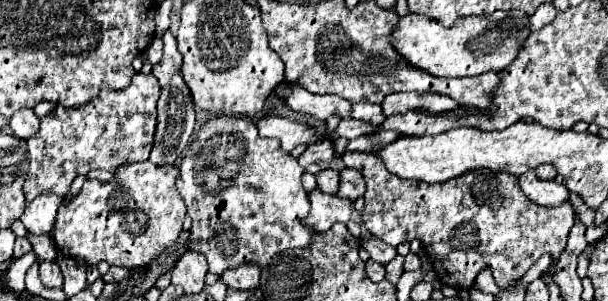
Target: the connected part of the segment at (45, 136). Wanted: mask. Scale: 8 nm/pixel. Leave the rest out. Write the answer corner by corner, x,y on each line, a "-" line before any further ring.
137,72
125,90
101,90
101,94
85,106
57,106
43,116
41,130
27,140
31,170
23,184
25,198
33,200
41,194
65,196
79,174
89,174
91,170
117,172
129,162
147,160
153,146
159,90
153,74
145,76

